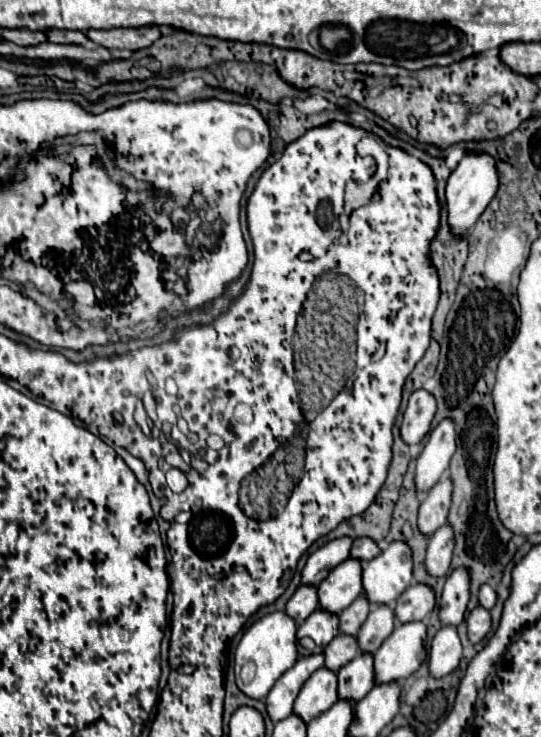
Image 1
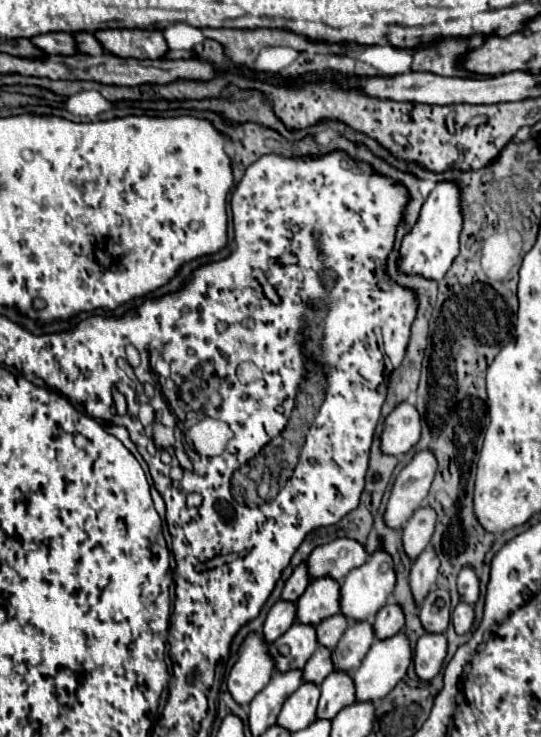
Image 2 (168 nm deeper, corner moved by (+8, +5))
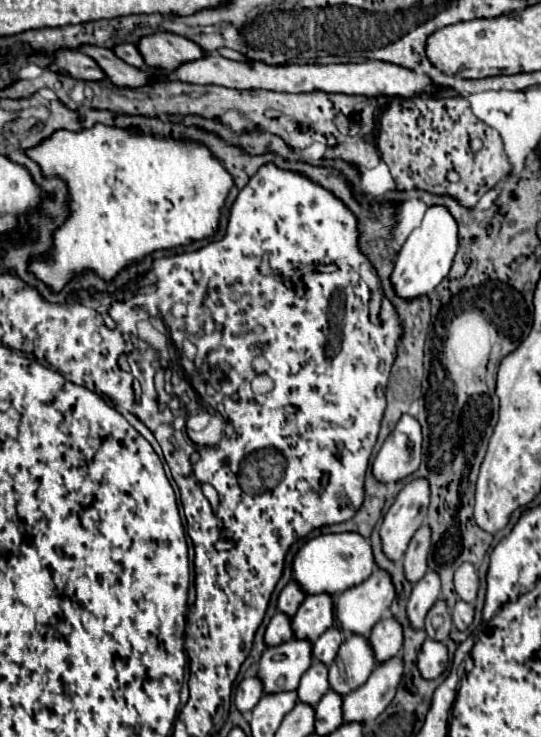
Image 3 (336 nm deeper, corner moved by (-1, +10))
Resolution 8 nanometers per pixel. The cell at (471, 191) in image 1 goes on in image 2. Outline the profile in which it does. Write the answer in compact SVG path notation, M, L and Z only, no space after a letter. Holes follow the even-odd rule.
M440 181L428 195L426 203L422 205L418 223L414 229L404 237L400 247L400 269L404 273L420 273L428 279L440 281L446 271L450 269L452 261L458 255L458 237L462 231L462 199L460 187L454 181Z

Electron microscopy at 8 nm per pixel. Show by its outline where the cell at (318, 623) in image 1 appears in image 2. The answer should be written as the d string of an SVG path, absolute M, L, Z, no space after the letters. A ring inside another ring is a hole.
M294 623L276 643L270 645L272 653L276 655L276 669L288 671L296 667L304 667L304 663L310 659L310 655L316 651L316 629L304 627L304 623ZM288 645L290 653L282 655L280 647Z

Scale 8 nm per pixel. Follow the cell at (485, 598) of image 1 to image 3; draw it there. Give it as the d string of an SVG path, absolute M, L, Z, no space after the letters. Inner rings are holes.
M463 562L457 570L455 570L455 592L461 600L473 604L477 598L477 590L479 590L479 578L477 572L473 568L473 564Z

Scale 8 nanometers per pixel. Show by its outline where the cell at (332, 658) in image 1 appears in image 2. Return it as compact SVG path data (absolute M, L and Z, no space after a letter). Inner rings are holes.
M318 647L314 651L314 655L308 659L308 663L304 665L304 681L312 681L312 683L320 685L332 671L334 671L332 649Z

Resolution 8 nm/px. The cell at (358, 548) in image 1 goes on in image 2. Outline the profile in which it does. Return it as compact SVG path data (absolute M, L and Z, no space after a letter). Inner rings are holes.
M334 539L332 543L316 547L310 553L306 565L312 579L330 575L336 581L342 581L348 571L360 567L366 559L366 549L354 539Z

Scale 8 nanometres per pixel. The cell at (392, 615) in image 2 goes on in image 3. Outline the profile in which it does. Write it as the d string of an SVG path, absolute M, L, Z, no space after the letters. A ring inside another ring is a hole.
M389 616L387 620L377 622L377 626L373 626L371 634L369 634L369 644L373 648L373 656L375 662L387 662L389 658L397 656L403 644L403 630L401 624Z

